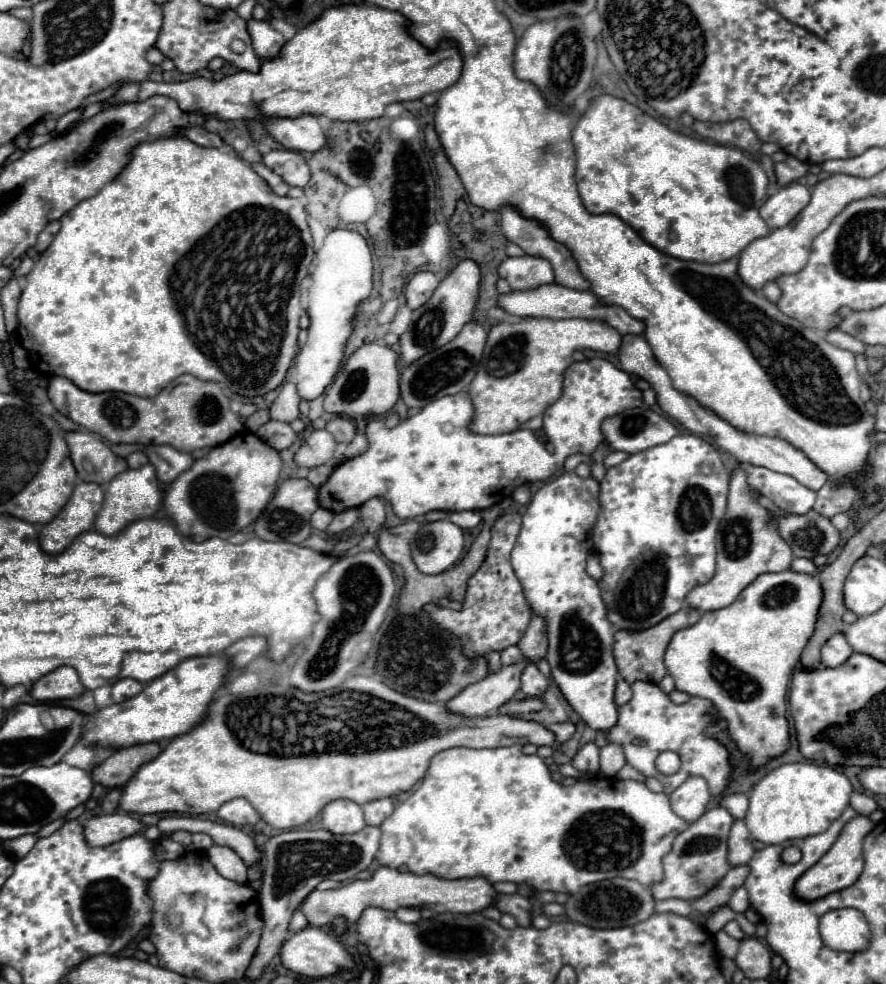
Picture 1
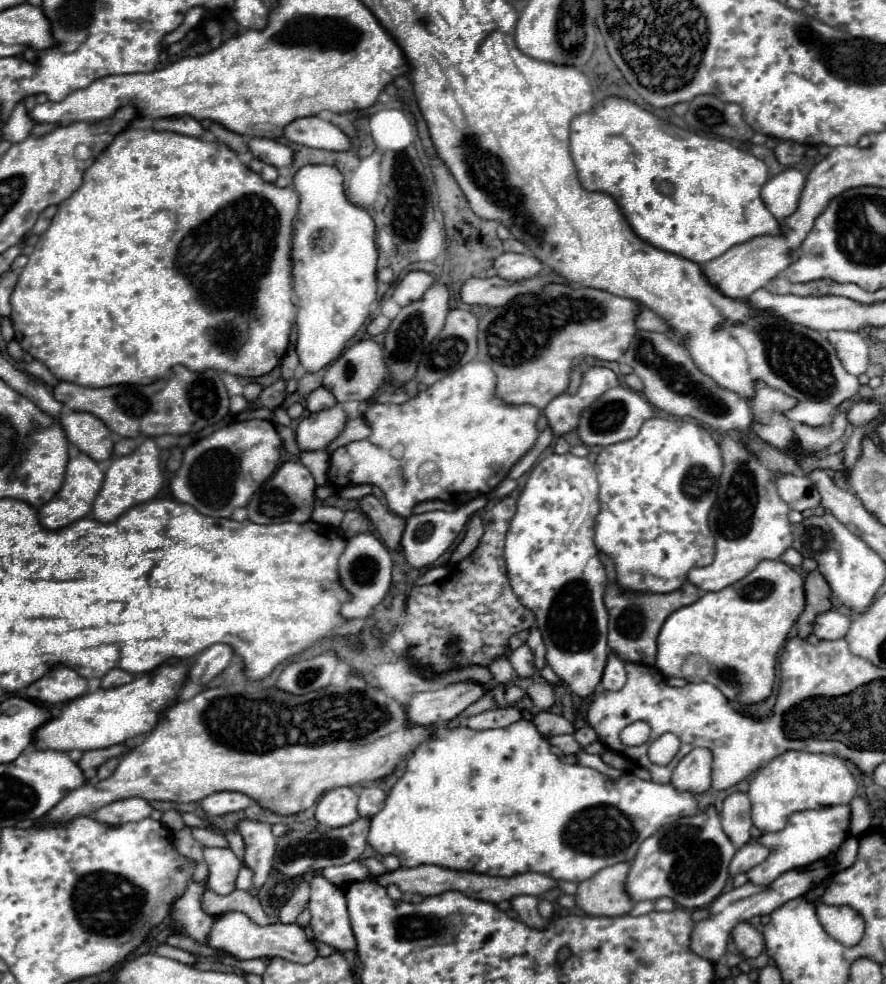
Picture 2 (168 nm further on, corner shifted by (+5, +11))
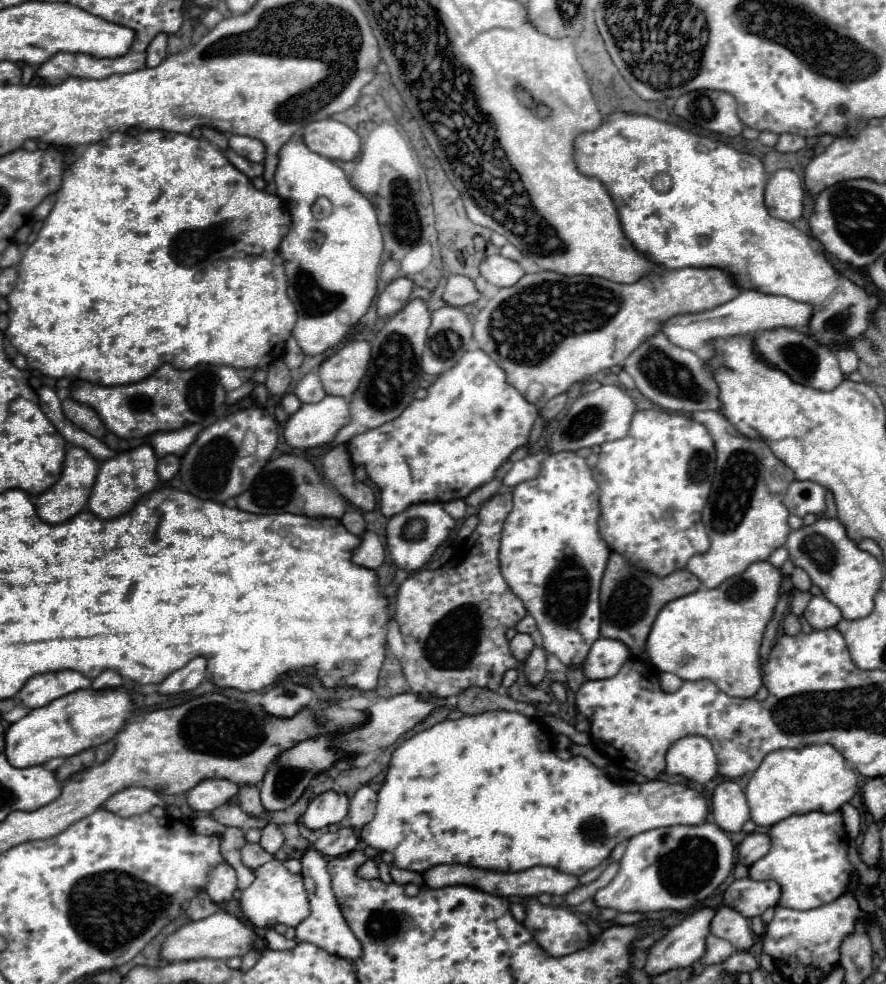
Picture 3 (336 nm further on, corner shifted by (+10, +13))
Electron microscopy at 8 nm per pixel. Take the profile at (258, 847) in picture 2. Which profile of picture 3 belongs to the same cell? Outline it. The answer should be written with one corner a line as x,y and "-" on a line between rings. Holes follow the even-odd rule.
269,824
269,826
263,828
263,836
261,836
261,842
259,844
267,852
271,852
271,854
279,852
281,846
283,846
283,842
285,842
285,838
283,838
283,832
281,832
281,828
277,824

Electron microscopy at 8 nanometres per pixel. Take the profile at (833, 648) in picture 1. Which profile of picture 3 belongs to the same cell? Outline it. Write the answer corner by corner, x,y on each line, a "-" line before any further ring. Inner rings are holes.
813,596
805,608
805,618
813,626
813,630
827,630
833,628
843,616
841,610
825,596

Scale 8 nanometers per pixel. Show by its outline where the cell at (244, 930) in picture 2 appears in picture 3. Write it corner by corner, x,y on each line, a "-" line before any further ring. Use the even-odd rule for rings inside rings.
215,912
205,920
199,922
189,922
181,928
177,928
173,934
165,938
161,944
161,958
165,962
181,962
181,960
195,960
195,958
233,958
233,956
243,956
251,948
261,946
263,942
255,936
253,928
241,922
239,918
227,914
227,912

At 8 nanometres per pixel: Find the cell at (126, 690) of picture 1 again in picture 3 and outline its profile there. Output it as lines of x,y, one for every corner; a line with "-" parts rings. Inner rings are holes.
105,670
101,672
97,678
93,678
93,690
105,690
105,688
121,688
123,686
123,678
113,672
113,670

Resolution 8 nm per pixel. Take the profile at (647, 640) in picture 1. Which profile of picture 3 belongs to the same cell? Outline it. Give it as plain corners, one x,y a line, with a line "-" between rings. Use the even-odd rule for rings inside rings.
617,552
611,554
607,562
607,570
601,582
601,634
605,638
621,640
631,648
635,656
639,656
645,650
645,642
649,636
649,630
659,614
659,610
681,596
687,596
701,588
701,582
695,574
687,570
675,570
669,576
655,576
651,572
645,572
633,564
629,564
623,556

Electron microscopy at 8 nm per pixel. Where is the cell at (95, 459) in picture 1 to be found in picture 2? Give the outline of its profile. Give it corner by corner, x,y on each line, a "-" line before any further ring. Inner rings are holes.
64,412
60,416
60,424
66,432
70,444
74,444
80,452
88,454
96,462
104,462
114,452
112,432
96,418
86,412

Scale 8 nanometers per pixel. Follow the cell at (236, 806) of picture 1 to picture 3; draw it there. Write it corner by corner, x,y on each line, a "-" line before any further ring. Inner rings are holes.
211,778
211,780
201,780
185,796
193,810
213,812
215,808
219,808
219,806
227,804
231,798
235,798
237,792
239,792
239,786
235,782

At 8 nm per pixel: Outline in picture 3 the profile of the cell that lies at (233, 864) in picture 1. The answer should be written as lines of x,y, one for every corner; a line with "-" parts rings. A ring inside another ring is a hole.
221,864
209,874
209,882
205,886
205,892
209,894
209,898
215,904
221,904
221,902
229,902
233,898
235,888
237,888
235,870
229,864

